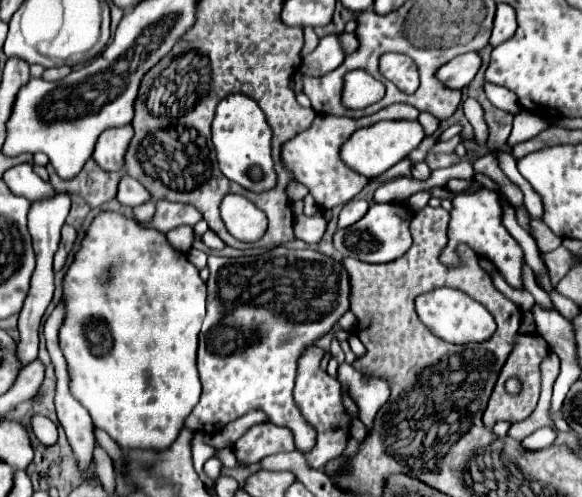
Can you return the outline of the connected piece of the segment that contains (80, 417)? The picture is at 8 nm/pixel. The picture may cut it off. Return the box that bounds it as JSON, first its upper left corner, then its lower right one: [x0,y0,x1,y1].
[44,302,94,470]

